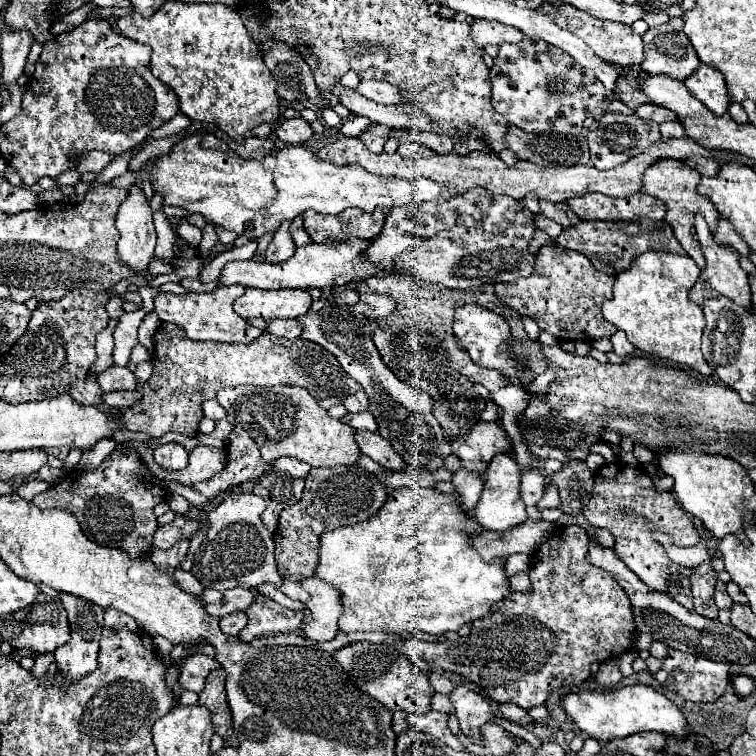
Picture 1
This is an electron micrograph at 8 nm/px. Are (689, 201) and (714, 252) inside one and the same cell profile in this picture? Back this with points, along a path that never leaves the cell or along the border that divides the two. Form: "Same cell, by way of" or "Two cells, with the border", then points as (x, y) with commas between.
Two cells, with the border (701, 269), (704, 269), (705, 266), (705, 256), (702, 252), (693, 221), (697, 213), (705, 216), (706, 222), (713, 233)

